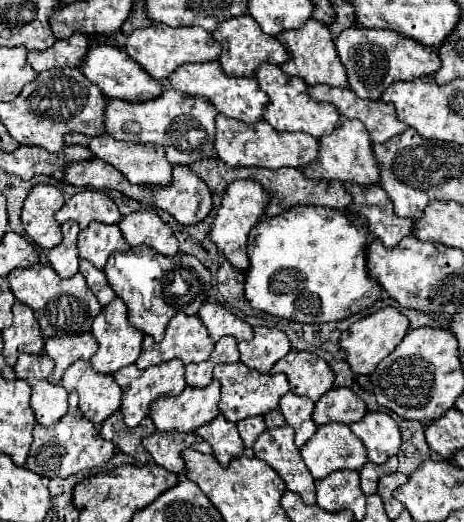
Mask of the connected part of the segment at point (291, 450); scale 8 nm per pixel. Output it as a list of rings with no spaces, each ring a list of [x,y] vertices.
[[[290,426],[264,430],[252,448],[256,458],[264,460],[280,474],[288,490],[300,494],[306,504],[316,504],[316,482],[300,458],[300,450],[294,444],[294,430]]]

